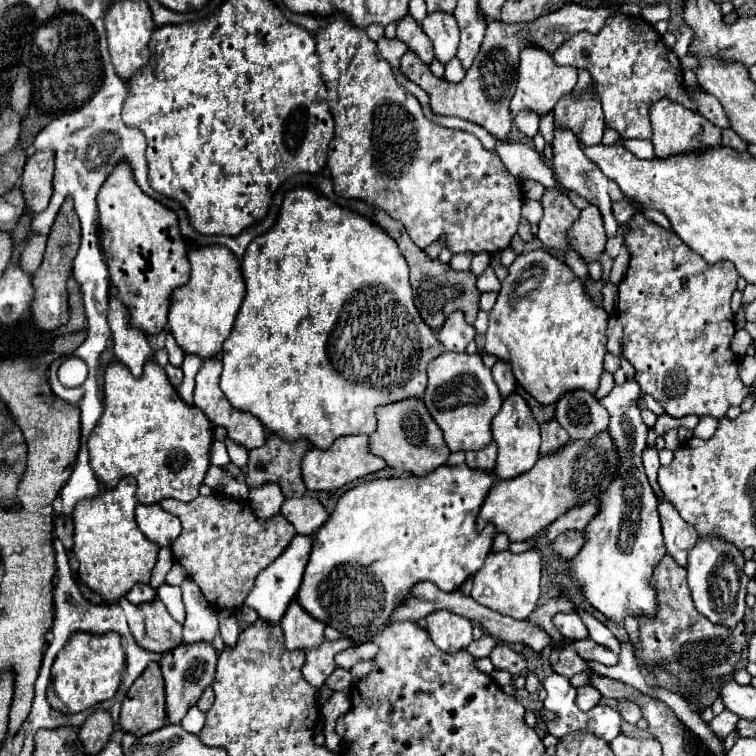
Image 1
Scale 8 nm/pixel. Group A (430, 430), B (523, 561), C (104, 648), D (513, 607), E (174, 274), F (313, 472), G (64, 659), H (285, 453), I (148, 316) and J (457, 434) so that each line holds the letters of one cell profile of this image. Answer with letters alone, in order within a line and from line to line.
A
B D
C G
E I
F
H
J

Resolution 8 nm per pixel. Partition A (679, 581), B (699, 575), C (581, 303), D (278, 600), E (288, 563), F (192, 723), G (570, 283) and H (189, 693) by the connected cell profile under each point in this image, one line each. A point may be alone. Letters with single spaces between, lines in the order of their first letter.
A
B
C G
D E
F
H

